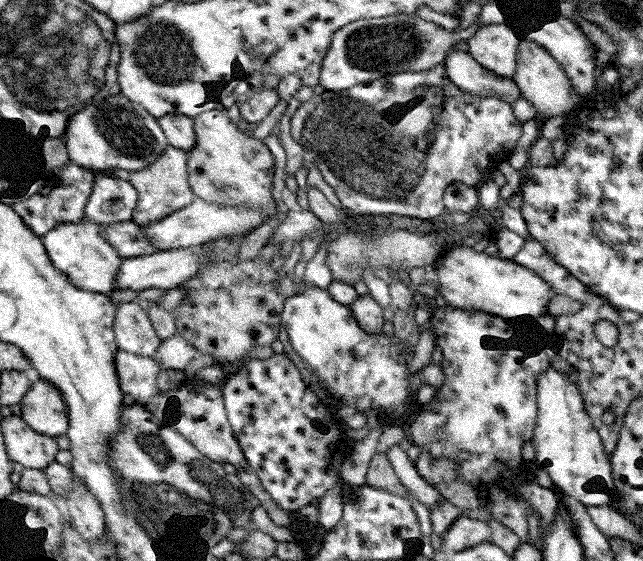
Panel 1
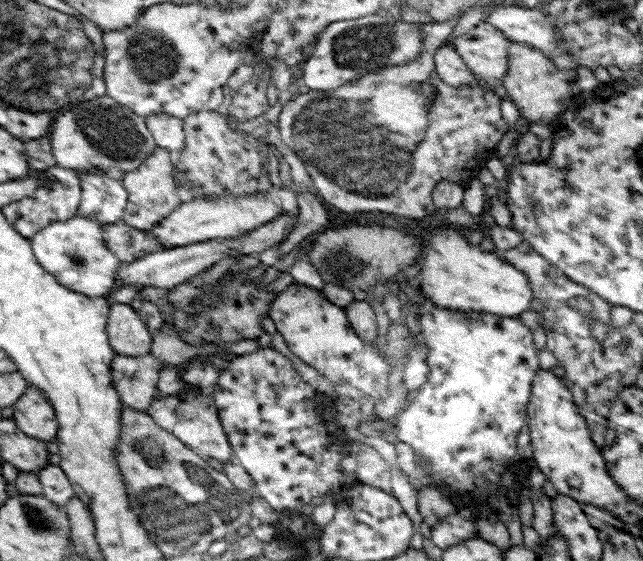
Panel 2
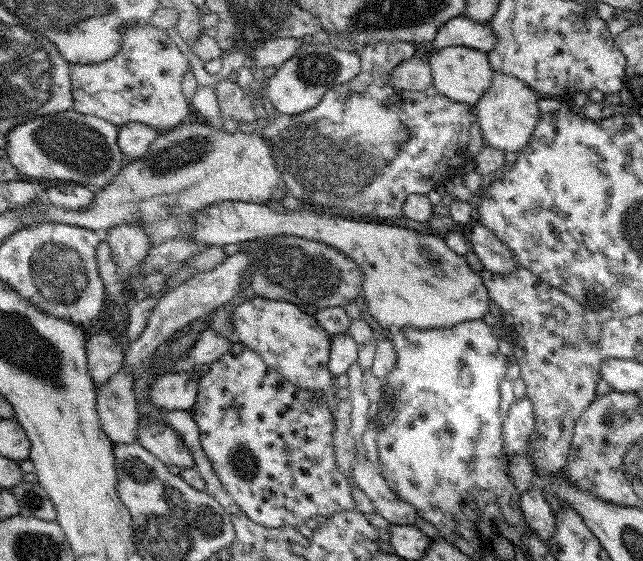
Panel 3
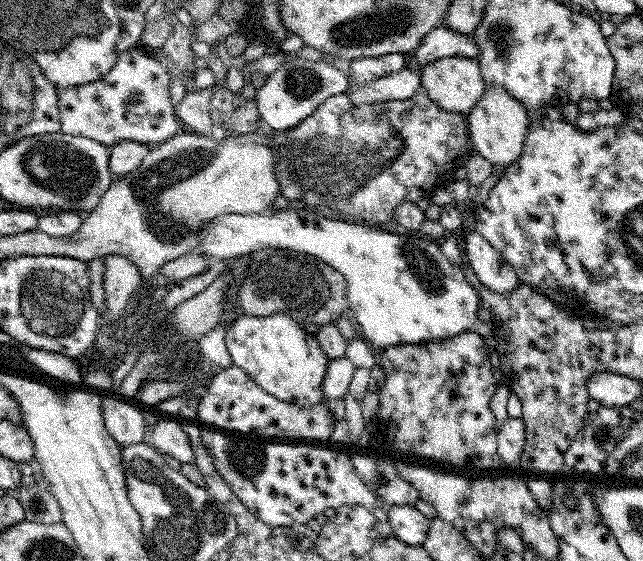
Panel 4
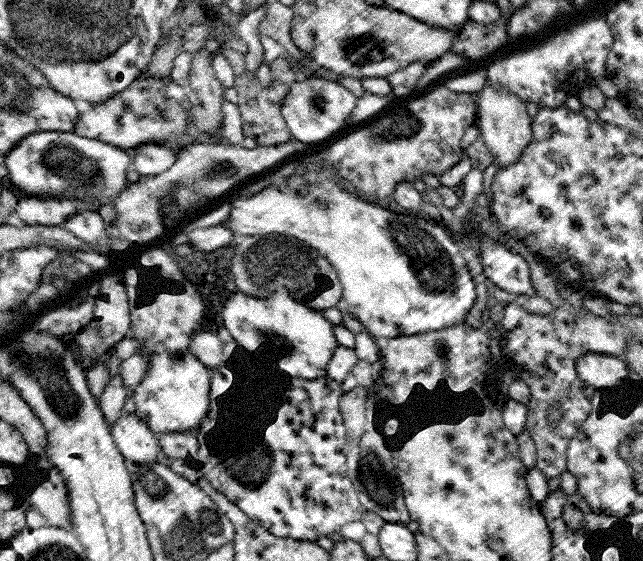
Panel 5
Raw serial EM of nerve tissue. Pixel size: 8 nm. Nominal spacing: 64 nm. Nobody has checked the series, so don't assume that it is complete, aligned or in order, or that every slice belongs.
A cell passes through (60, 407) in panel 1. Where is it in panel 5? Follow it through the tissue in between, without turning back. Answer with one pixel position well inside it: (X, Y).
(7, 442)

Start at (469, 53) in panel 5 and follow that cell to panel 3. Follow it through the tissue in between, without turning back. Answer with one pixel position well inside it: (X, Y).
(482, 2)

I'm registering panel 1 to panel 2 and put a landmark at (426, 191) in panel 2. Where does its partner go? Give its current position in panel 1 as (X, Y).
(436, 193)

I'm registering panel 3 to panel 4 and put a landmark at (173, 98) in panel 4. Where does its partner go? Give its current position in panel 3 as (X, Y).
(182, 82)

